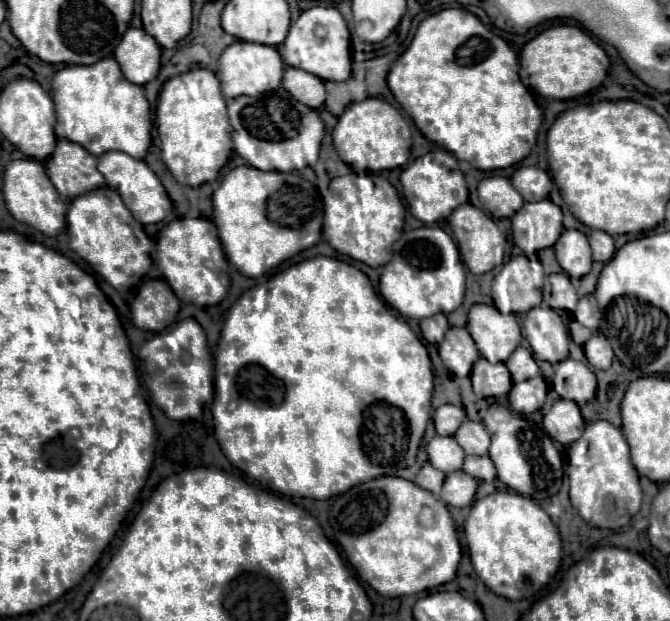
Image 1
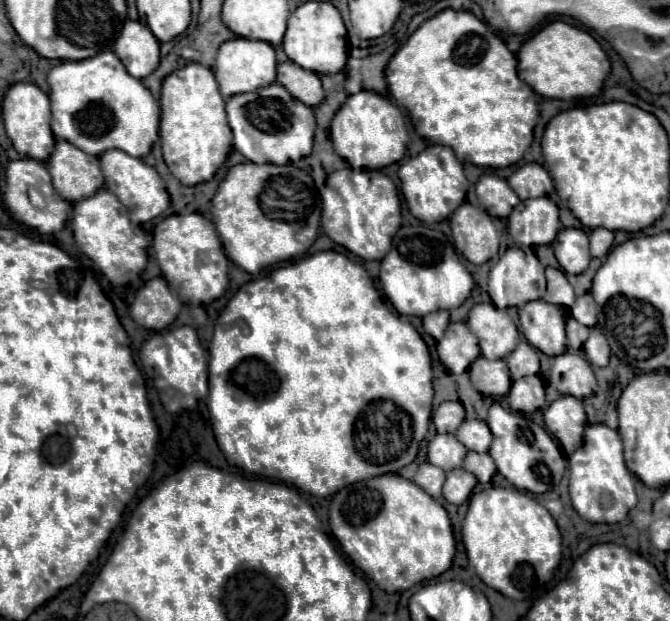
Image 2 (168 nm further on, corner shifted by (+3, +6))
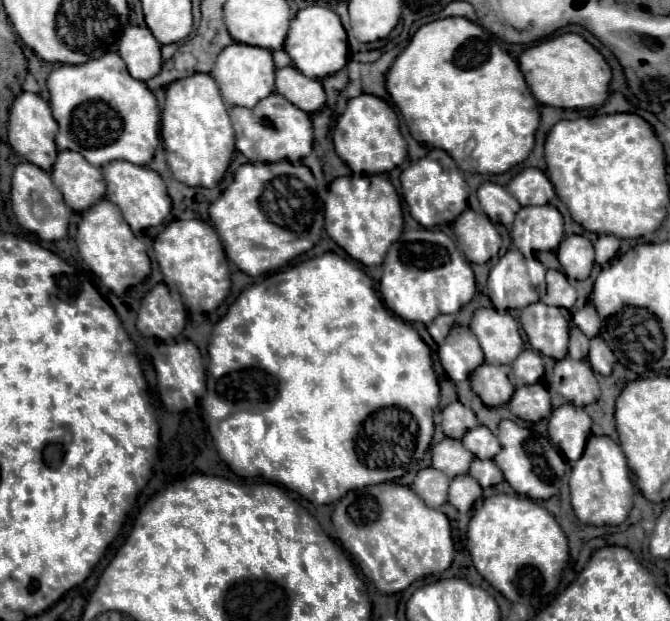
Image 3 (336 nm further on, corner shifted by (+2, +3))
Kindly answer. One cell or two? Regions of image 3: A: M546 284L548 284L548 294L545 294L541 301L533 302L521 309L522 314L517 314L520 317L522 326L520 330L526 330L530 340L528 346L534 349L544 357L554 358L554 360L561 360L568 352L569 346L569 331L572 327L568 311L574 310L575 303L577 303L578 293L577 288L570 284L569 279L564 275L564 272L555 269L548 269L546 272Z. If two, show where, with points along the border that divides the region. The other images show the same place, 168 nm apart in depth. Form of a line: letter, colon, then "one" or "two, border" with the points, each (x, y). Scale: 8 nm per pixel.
A: two, border (541, 300), (543, 303), (568, 310)

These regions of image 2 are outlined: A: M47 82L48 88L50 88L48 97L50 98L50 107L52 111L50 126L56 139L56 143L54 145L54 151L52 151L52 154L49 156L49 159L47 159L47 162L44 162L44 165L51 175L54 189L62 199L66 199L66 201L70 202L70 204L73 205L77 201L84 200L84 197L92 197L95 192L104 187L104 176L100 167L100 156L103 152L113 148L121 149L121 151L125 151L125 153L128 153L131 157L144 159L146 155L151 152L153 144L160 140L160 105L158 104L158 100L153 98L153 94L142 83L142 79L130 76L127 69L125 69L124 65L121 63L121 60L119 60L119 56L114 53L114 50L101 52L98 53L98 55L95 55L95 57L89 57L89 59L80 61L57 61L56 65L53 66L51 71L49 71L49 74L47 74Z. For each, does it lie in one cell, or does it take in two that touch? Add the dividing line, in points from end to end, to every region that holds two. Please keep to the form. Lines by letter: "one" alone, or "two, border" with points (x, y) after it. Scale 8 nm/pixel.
A: two, border (56, 140), (68, 140), (82, 150), (99, 156)

